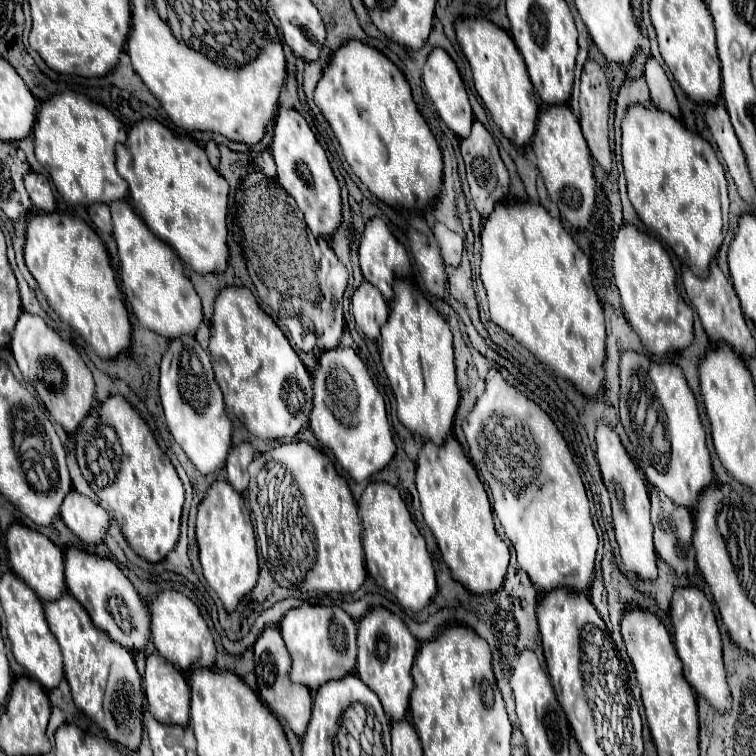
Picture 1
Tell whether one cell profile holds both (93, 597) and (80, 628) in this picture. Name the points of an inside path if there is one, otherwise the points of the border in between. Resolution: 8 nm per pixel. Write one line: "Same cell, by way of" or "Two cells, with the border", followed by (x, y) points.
Two cells, with the border (67, 593), (73, 596), (85, 608), (87, 614), (89, 614), (90, 623), (93, 623), (93, 626), (98, 631), (104, 632), (107, 636)

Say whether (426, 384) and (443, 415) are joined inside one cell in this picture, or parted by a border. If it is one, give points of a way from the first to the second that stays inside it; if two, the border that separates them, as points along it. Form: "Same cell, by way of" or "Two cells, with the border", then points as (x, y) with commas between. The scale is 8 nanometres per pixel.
Same cell, by way of (446, 396)

